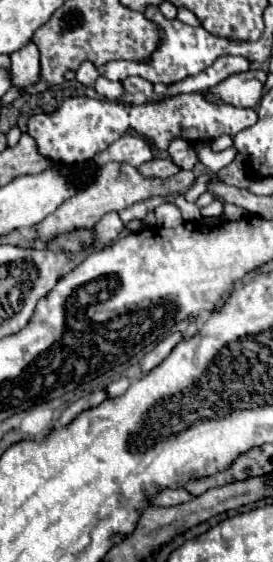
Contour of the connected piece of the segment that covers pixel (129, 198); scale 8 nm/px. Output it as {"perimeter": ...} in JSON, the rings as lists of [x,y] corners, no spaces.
{"perimeter":[[[109,162],[99,166],[95,180],[83,188],[81,192],[77,192],[75,196],[71,196],[69,200],[65,200],[53,214],[49,214],[43,222],[39,222],[35,226],[37,234],[41,240],[49,240],[61,232],[69,232],[73,228],[91,228],[97,224],[97,220],[101,220],[101,216],[105,216],[107,212],[121,212],[123,208],[129,208],[137,202],[145,202],[153,196],[171,196],[171,194],[185,194],[189,188],[193,186],[193,172],[191,170],[179,170],[177,176],[169,176],[169,180],[161,180],[161,178],[145,178],[141,176],[141,172],[125,162]]]}

